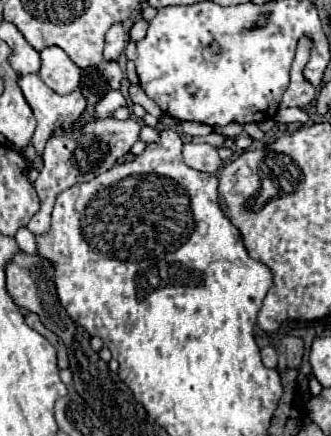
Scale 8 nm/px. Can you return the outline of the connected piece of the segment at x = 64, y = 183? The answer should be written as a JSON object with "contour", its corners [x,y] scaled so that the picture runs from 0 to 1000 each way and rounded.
{"contour":[[[320,268],[320,273],[278,273],[254,287],[224,287],[205,300],[169,300],[139,328],[133,383],[115,411],[103,415],[109,443],[121,452],[121,484],[91,502],[85,525],[103,539],[139,534],[151,525],[151,493],[169,447],[181,447],[181,438],[199,438],[230,420],[260,420],[266,411],[284,411],[290,401],[308,401],[314,392],[338,388],[356,374],[356,365],[393,351],[399,333],[423,319],[423,296],[429,287],[405,273],[356,278],[344,268]]]}

